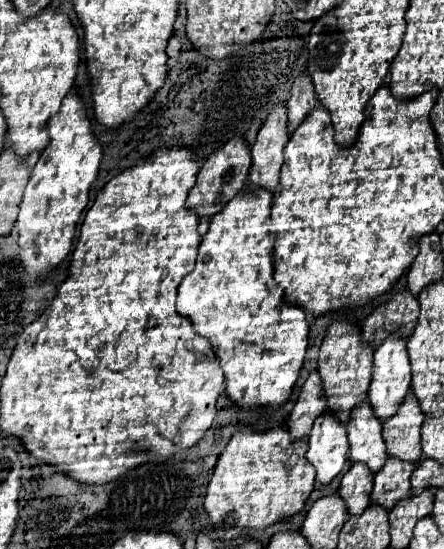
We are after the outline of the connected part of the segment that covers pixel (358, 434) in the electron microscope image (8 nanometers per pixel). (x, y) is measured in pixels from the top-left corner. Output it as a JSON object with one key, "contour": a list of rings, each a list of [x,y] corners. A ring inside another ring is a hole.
{"contour":[[[367,398],[365,402],[361,402],[361,406],[355,406],[347,422],[347,432],[351,446],[351,462],[365,462],[371,472],[381,470],[387,460],[387,450],[381,438],[381,420],[373,414],[373,408]]]}

